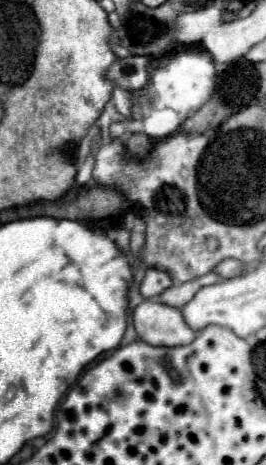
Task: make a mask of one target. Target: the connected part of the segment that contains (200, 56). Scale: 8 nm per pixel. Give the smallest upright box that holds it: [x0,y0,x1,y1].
[133,49,215,119]

